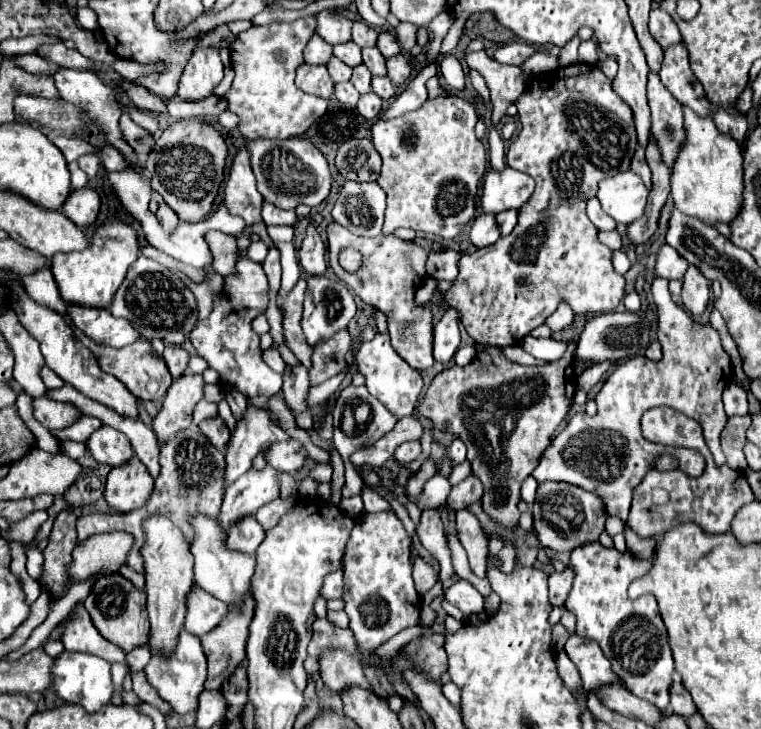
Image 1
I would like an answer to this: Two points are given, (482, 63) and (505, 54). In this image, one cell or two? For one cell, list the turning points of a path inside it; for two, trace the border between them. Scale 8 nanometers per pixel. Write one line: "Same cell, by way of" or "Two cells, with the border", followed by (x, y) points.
Two cells, with the border (490, 52), (491, 57), (494, 60), (496, 60), (496, 62), (499, 62), (499, 64), (510, 64), (513, 66), (519, 66)

